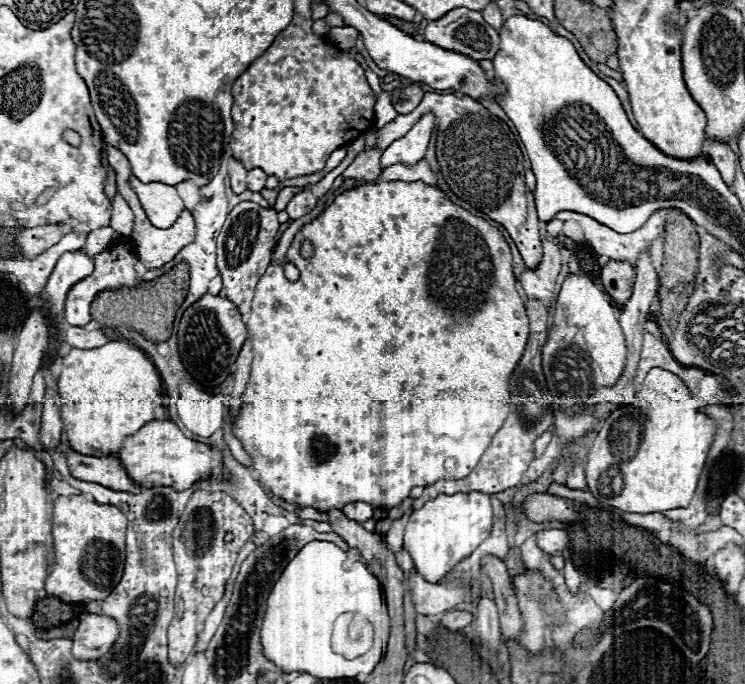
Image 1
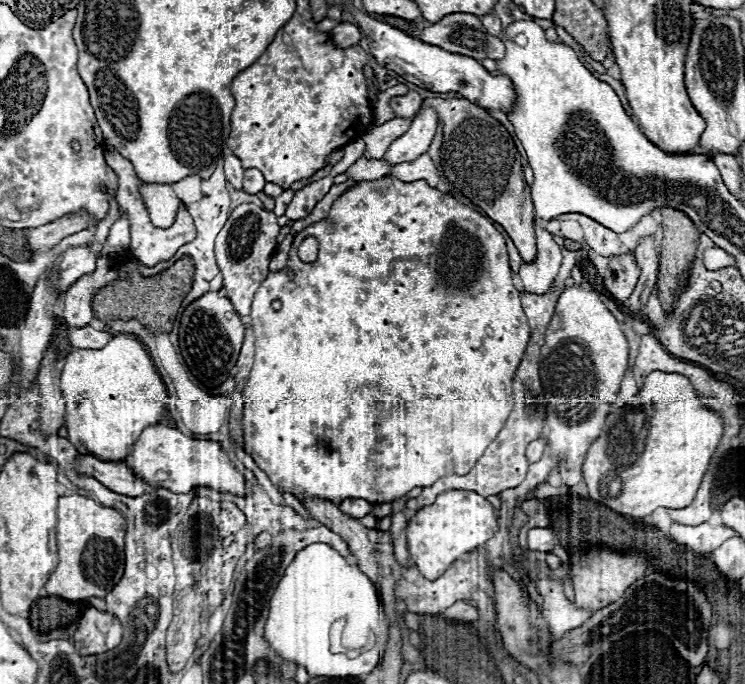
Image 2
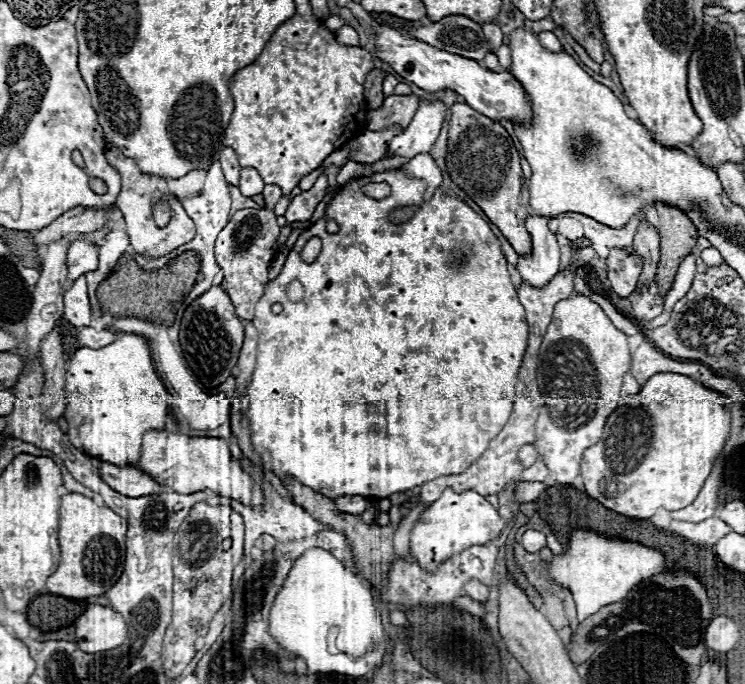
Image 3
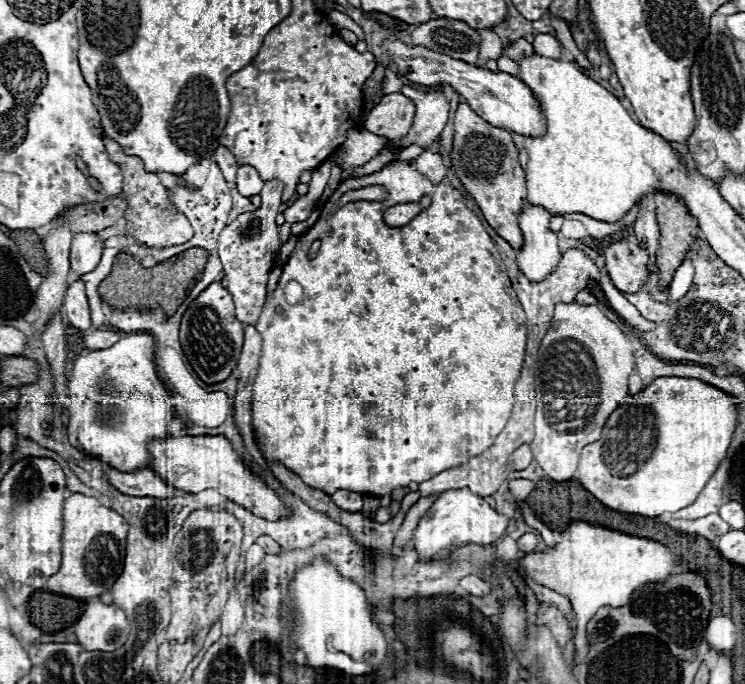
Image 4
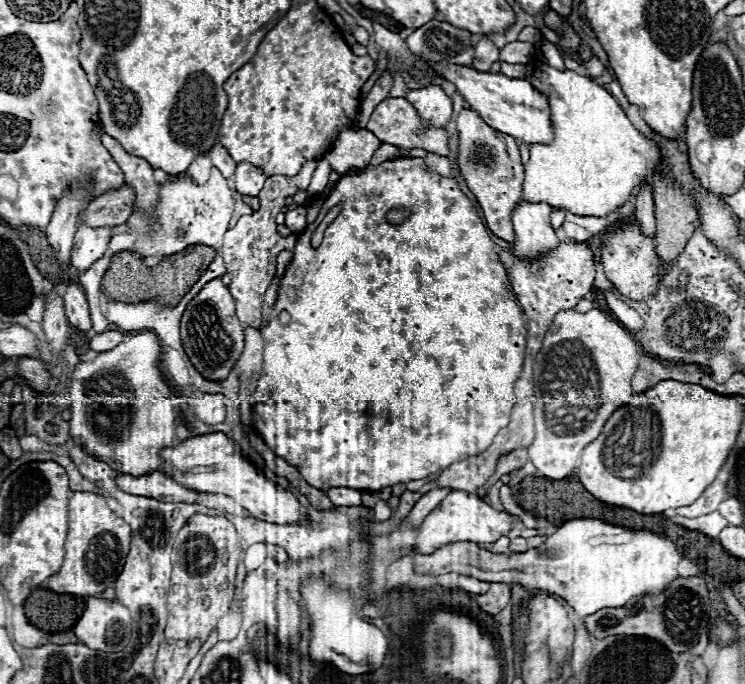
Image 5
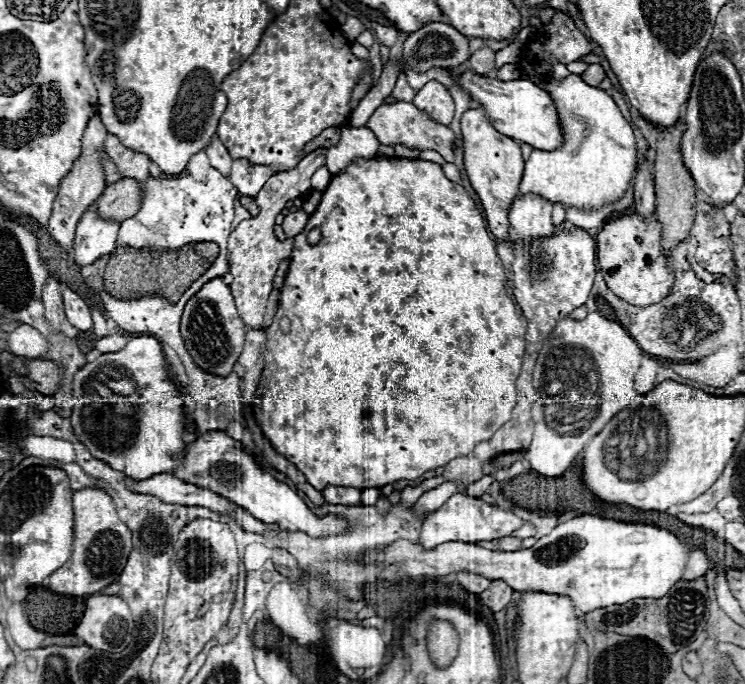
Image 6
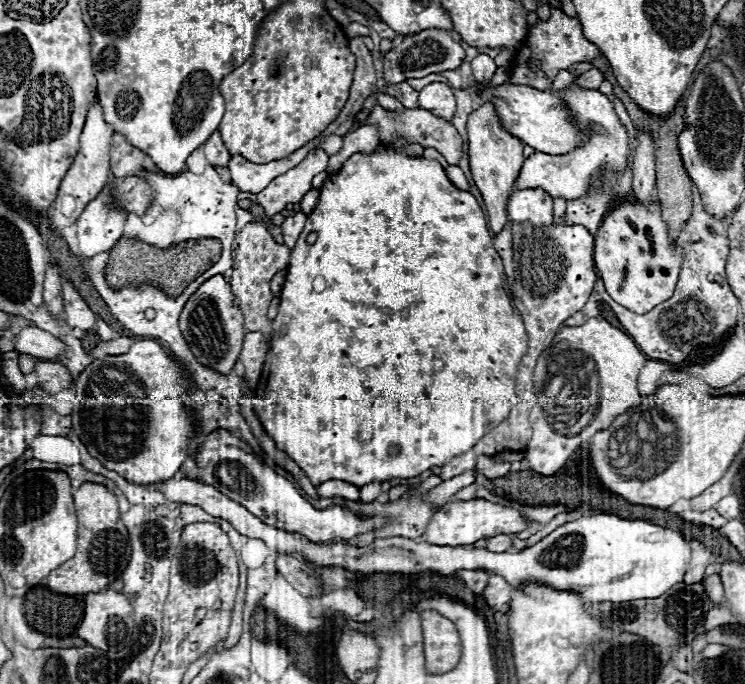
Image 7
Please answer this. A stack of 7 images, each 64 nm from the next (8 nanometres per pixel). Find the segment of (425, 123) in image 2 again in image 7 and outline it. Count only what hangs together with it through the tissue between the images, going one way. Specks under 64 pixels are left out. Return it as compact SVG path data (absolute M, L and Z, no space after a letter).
M432 82L428 86L424 86L420 90L420 108L430 110L432 114L436 114L438 118L444 120L452 120L454 110L456 110L456 100L454 100L454 92L450 86L442 84L442 82Z

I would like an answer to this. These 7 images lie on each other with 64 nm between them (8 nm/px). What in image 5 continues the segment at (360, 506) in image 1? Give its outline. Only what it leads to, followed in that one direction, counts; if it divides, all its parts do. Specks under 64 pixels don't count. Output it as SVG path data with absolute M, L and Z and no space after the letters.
M330 488L326 496L336 506L360 506L360 490L352 488Z

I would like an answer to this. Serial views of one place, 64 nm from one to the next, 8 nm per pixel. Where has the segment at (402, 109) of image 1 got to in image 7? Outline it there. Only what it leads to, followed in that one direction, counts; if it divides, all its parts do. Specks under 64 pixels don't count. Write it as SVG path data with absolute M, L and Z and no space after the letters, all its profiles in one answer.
M376 104L376 106L372 108L368 120L366 120L366 124L378 126L382 144L390 144L392 138L394 138L394 134L398 132L400 136L408 138L410 142L418 142L418 144L424 146L424 148L434 148L434 150L438 150L438 152L448 160L448 164L452 164L452 166L456 166L456 164L460 162L464 148L462 148L462 138L460 138L460 134L456 132L456 128L452 126L452 122L442 120L442 118L430 114L428 110L422 110L422 108L406 108L406 110L400 110L400 112L396 112L396 114L398 114L398 120L392 120L392 116L388 114L388 110L384 110L384 108L380 108L380 106Z

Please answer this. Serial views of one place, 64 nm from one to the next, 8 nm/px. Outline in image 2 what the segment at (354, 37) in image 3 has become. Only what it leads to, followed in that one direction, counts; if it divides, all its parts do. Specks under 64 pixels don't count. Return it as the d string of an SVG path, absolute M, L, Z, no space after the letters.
M346 22L338 24L330 34L332 34L332 40L334 40L340 48L354 46L354 44L358 44L360 38L362 38L360 30L358 30L356 26L352 26L352 24L346 24Z

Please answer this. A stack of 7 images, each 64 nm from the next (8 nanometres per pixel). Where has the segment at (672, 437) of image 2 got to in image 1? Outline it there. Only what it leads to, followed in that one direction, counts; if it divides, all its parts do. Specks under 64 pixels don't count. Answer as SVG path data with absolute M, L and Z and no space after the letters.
M652 368L636 400L616 408L604 420L590 448L584 468L590 494L604 506L634 514L686 508L696 492L714 436L716 422L700 410L688 386L676 374Z

